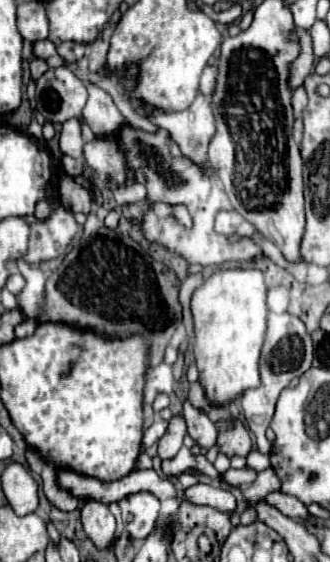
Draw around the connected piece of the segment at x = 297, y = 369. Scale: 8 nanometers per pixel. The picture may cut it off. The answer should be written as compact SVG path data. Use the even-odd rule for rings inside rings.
M270 313L268 333L266 333L264 347L262 347L262 357L260 357L262 385L258 389L248 389L240 399L242 409L244 409L244 417L248 421L248 427L256 435L258 451L264 453L264 455L268 455L270 447L272 447L272 443L266 439L264 433L266 433L270 421L272 421L276 399L278 399L280 391L284 387L288 387L294 377L300 377L312 365L312 353L314 353L314 347L312 347L310 333L306 331L304 323L298 317L294 317L290 313Z

